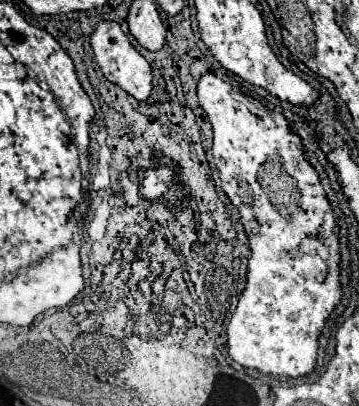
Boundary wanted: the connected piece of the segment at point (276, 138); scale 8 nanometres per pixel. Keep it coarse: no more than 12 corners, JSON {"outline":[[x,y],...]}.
{"outline":[[215,75],[197,85],[249,239],[233,361],[313,371],[339,267],[301,239],[331,209],[301,139]]}

